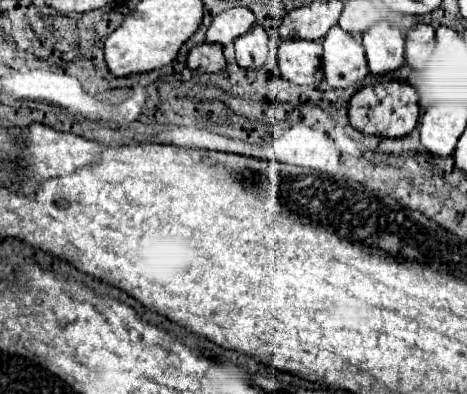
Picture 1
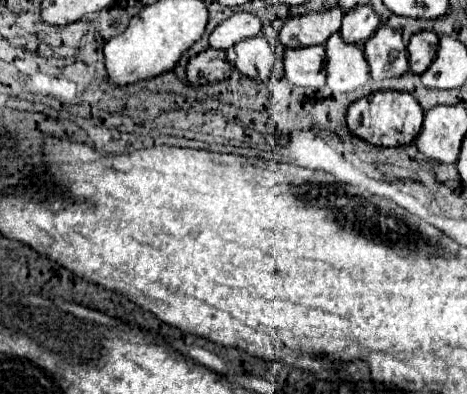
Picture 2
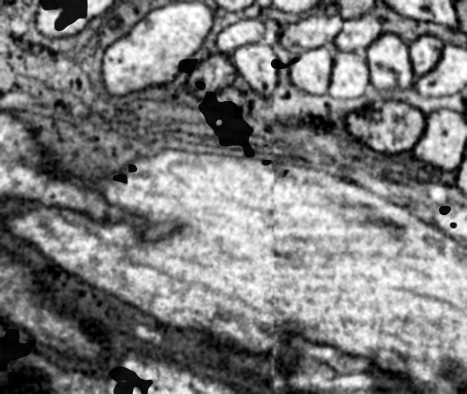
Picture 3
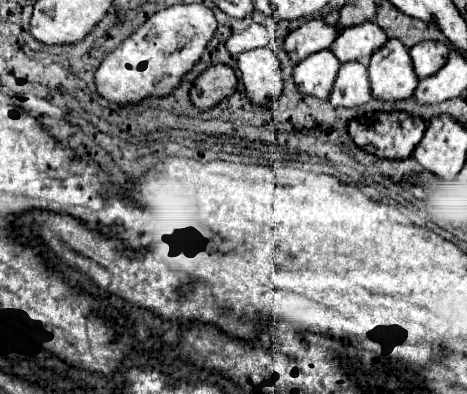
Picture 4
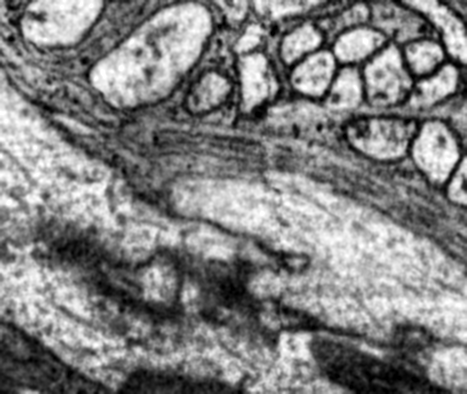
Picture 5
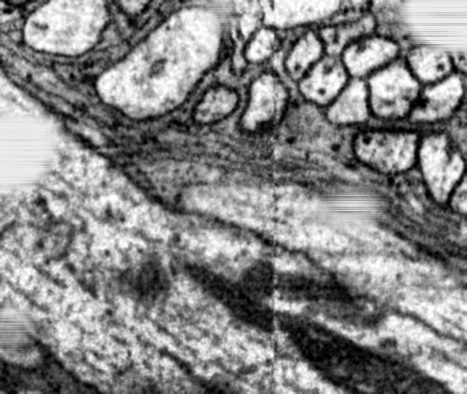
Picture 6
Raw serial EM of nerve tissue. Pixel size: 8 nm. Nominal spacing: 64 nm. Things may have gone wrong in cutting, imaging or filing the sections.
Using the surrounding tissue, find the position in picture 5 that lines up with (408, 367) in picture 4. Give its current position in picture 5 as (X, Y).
(414, 371)

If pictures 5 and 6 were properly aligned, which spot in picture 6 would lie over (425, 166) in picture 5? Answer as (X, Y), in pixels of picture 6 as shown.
(431, 170)

